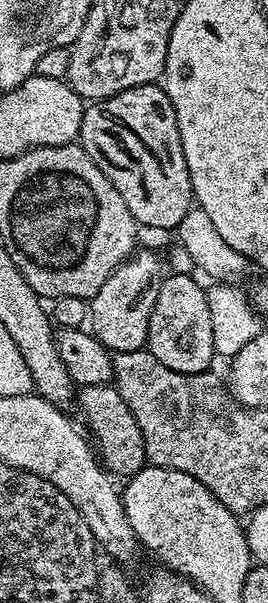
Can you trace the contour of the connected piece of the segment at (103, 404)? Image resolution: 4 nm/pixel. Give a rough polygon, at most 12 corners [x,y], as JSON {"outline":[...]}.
{"outline":[[117,385],[81,387],[76,406],[102,465],[147,466],[144,432]]}

